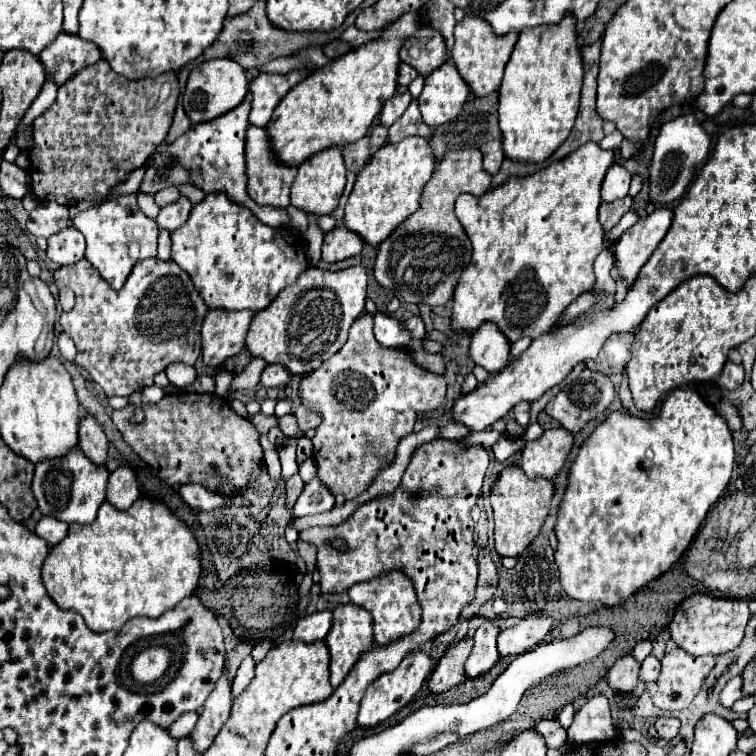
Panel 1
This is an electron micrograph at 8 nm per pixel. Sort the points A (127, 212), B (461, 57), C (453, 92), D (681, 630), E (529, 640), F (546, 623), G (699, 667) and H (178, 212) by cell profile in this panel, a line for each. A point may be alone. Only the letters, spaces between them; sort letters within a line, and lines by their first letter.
A
B
C
D
E F
G
H

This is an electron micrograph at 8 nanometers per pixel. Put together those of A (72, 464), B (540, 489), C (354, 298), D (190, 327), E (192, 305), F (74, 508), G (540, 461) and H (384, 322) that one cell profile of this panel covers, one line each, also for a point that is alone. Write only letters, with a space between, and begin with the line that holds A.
A F
B
C
D E
G
H

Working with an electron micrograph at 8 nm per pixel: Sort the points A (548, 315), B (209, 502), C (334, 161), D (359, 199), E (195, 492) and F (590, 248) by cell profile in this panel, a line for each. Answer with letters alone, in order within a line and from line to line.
A F
B E
C
D

